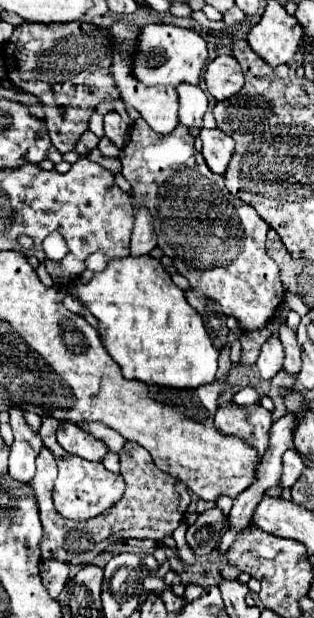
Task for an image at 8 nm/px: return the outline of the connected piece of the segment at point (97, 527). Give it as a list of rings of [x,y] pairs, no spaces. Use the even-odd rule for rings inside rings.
[[[125,442],[119,456],[121,456],[121,474],[125,474],[125,484],[127,484],[123,498],[115,502],[109,510],[105,510],[105,514],[99,514],[97,518],[85,520],[85,522],[73,522],[57,514],[57,510],[53,508],[51,492],[53,492],[53,482],[57,478],[55,458],[47,448],[41,448],[37,456],[37,474],[31,480],[31,488],[35,492],[41,524],[45,528],[45,536],[41,542],[43,558],[57,558],[73,566],[89,564],[99,552],[105,550],[105,544],[113,542],[113,536],[115,540],[149,538],[149,540],[161,542],[165,536],[171,536],[173,530],[179,526],[179,520],[185,516],[185,510],[191,502],[187,486],[177,478],[163,474],[153,464],[153,458],[149,456],[149,452],[135,442]]]

